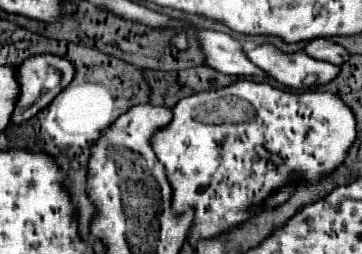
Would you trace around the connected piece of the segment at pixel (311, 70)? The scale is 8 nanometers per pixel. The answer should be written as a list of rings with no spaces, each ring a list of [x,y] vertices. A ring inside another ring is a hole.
[[[271,43],[257,45],[245,55],[269,77],[291,89],[305,89],[305,77],[309,75],[315,75],[315,83],[329,83],[329,79],[337,77],[337,65],[317,61],[305,53],[283,53]]]

